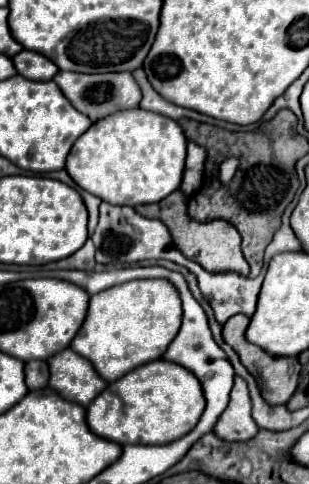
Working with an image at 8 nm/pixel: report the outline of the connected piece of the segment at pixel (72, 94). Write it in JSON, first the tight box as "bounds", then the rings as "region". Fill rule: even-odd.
{"bounds":[53,71,141,121],"region":[[[59,71],[53,81],[59,85],[59,89],[65,93],[65,97],[71,101],[71,105],[87,115],[91,121],[99,121],[111,113],[139,107],[141,103],[141,89],[137,81],[133,81],[131,73],[101,73],[101,75],[85,75],[85,73],[73,73],[73,71]]]}

